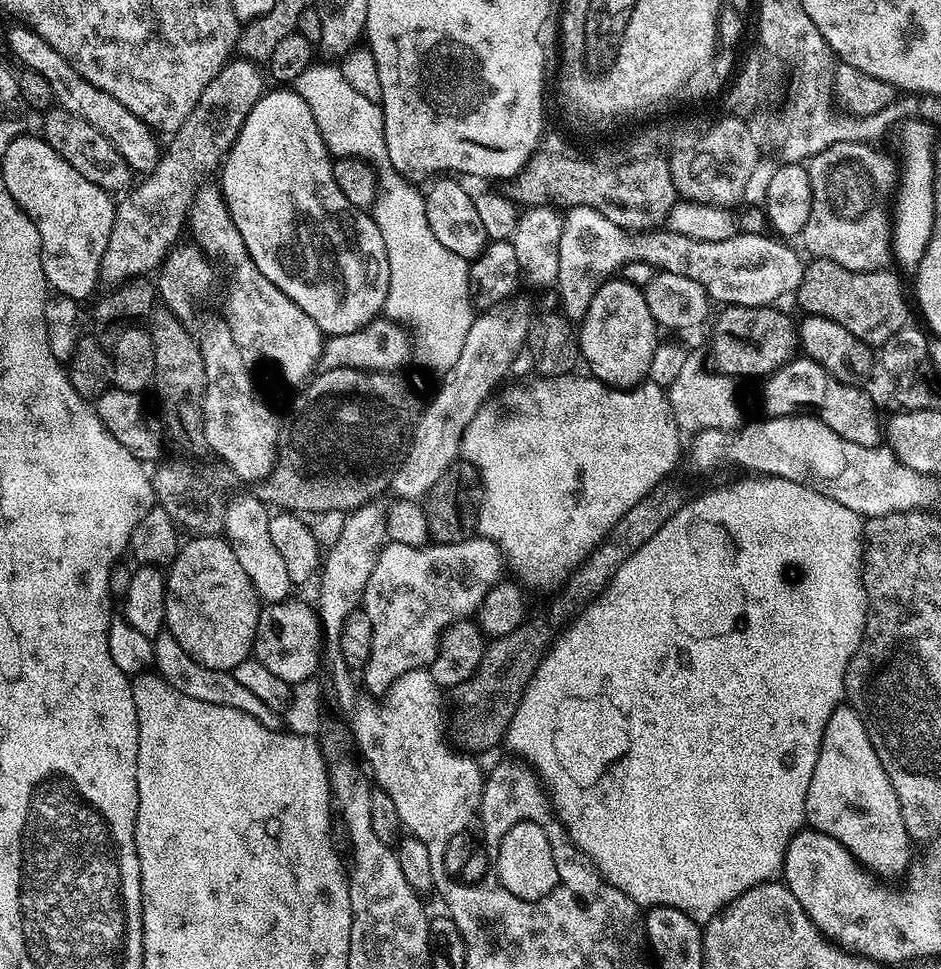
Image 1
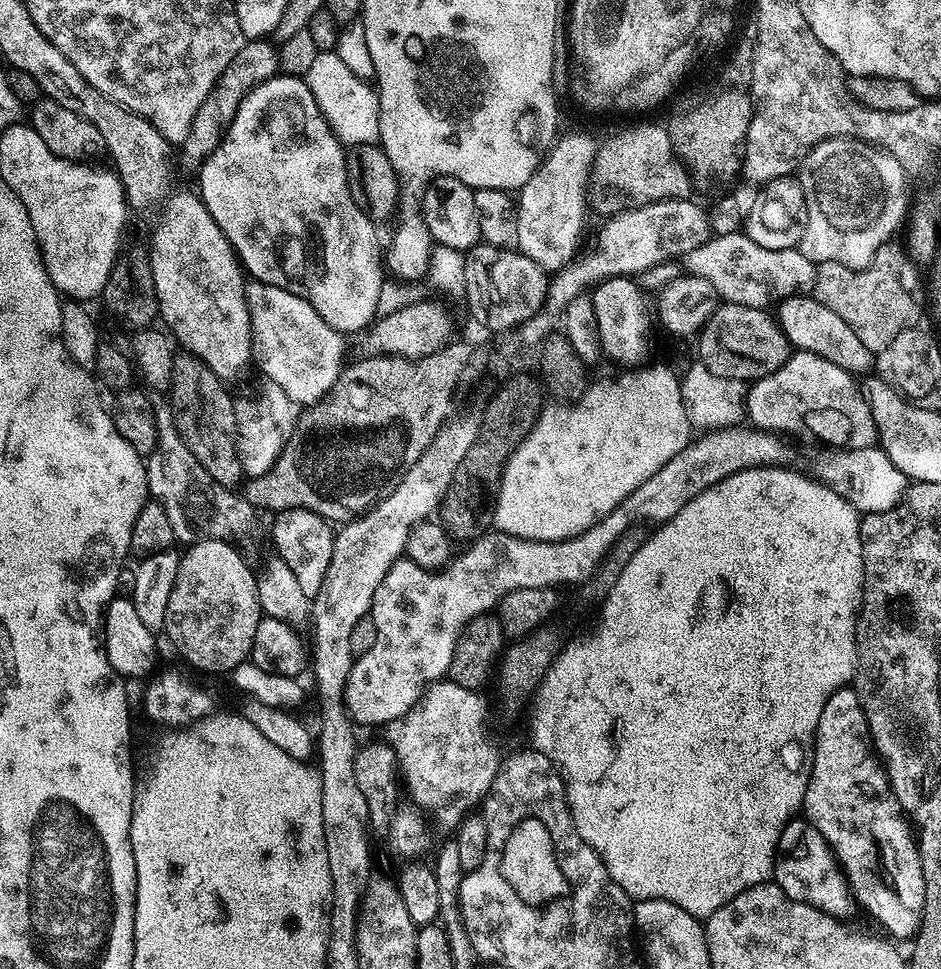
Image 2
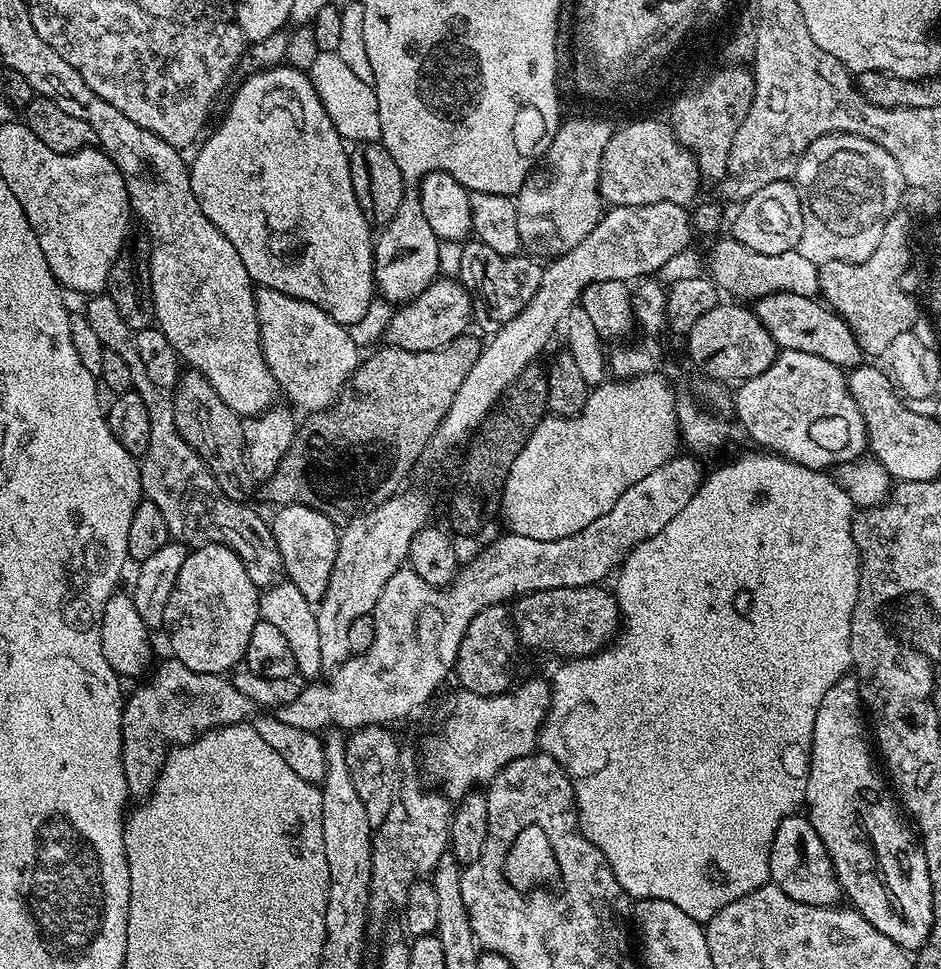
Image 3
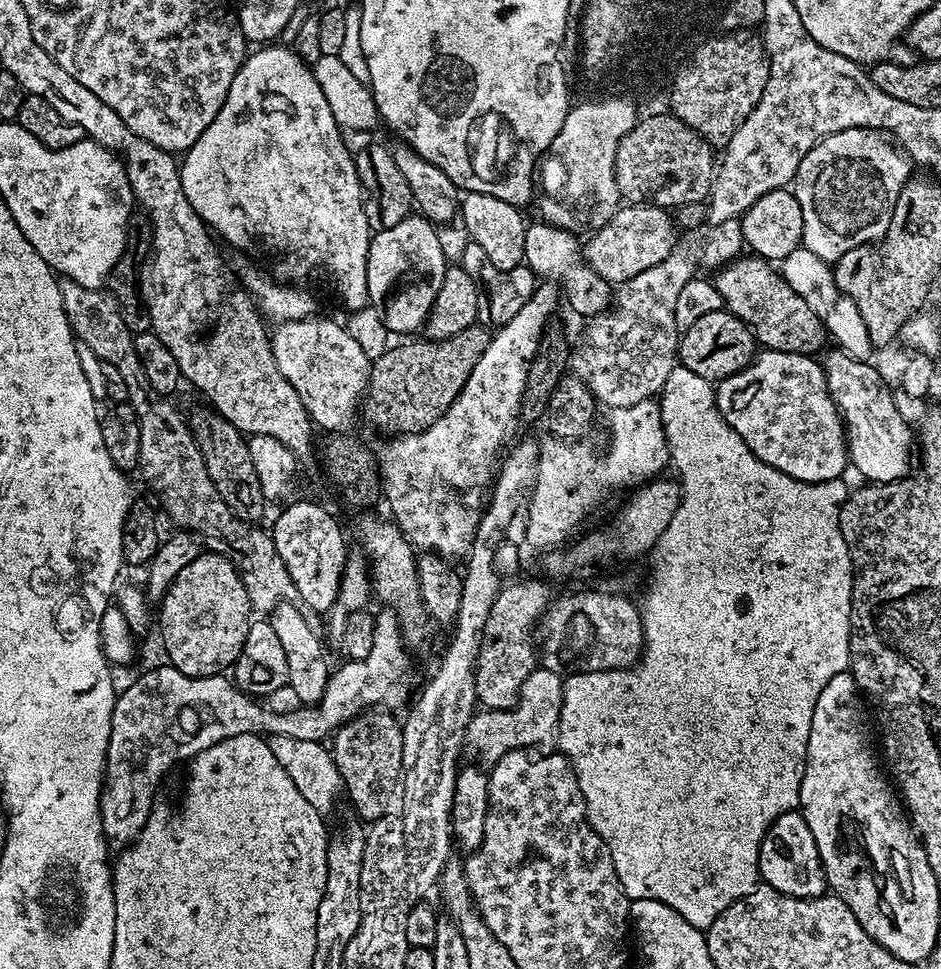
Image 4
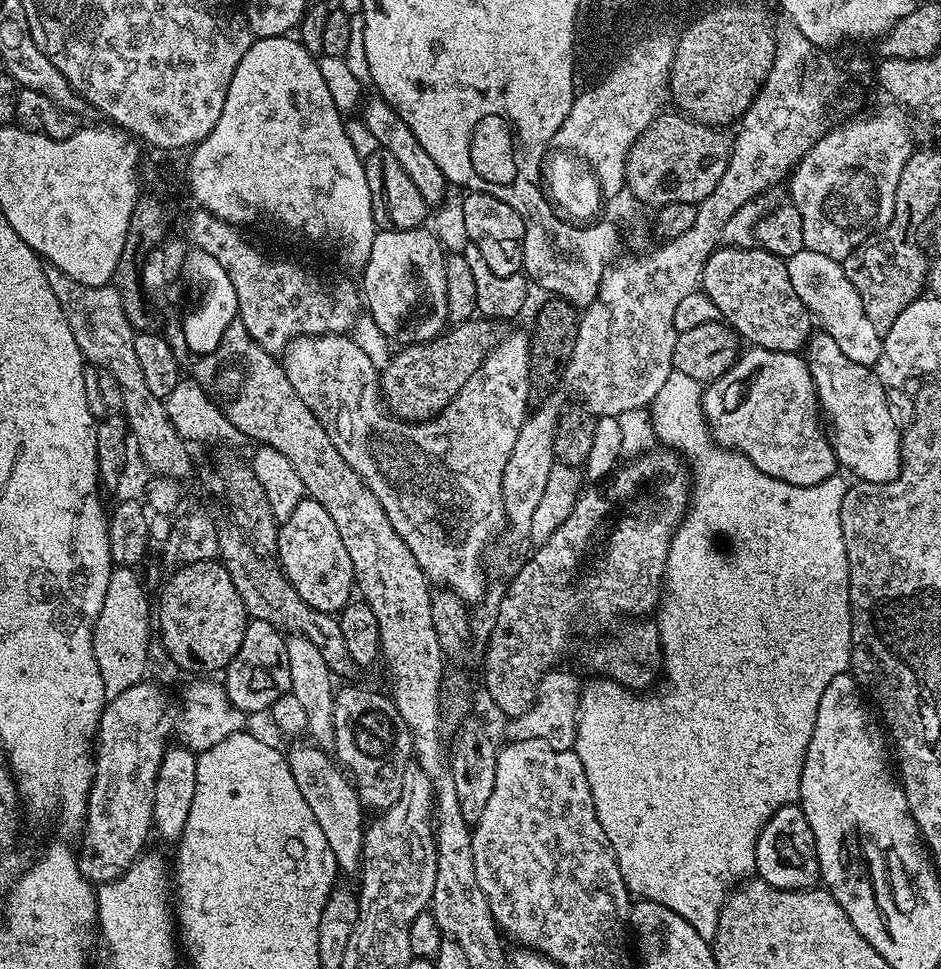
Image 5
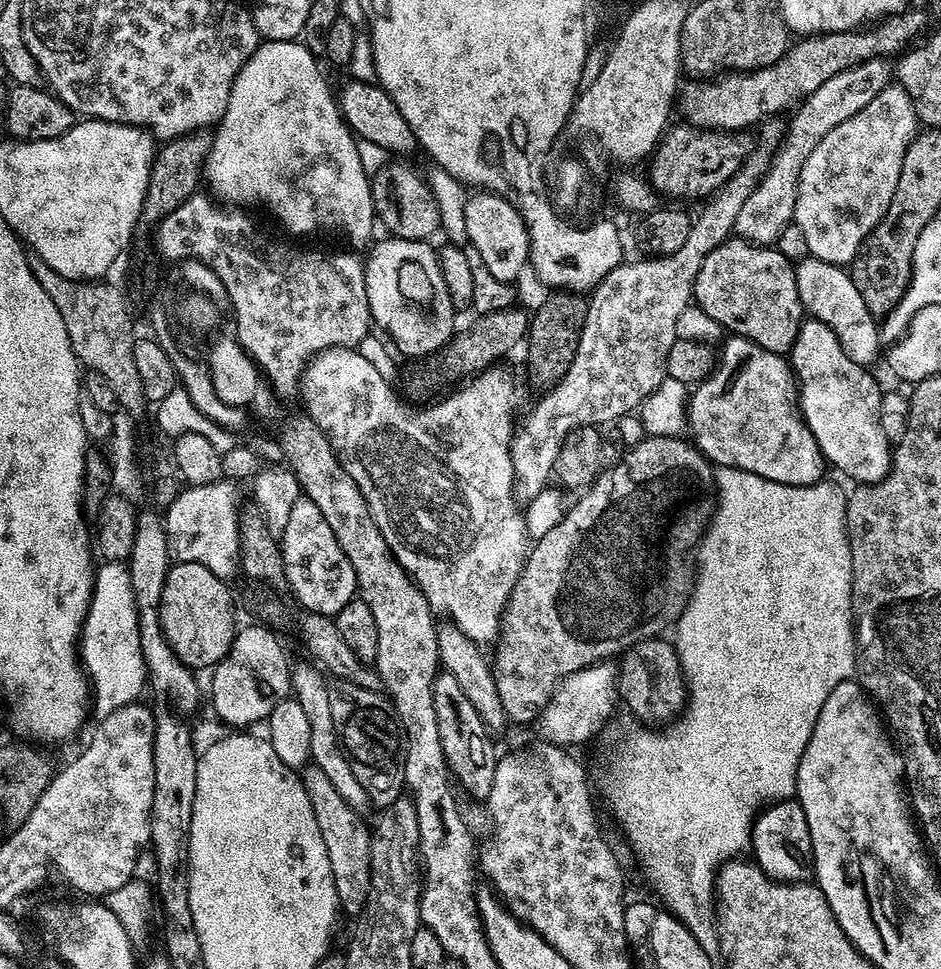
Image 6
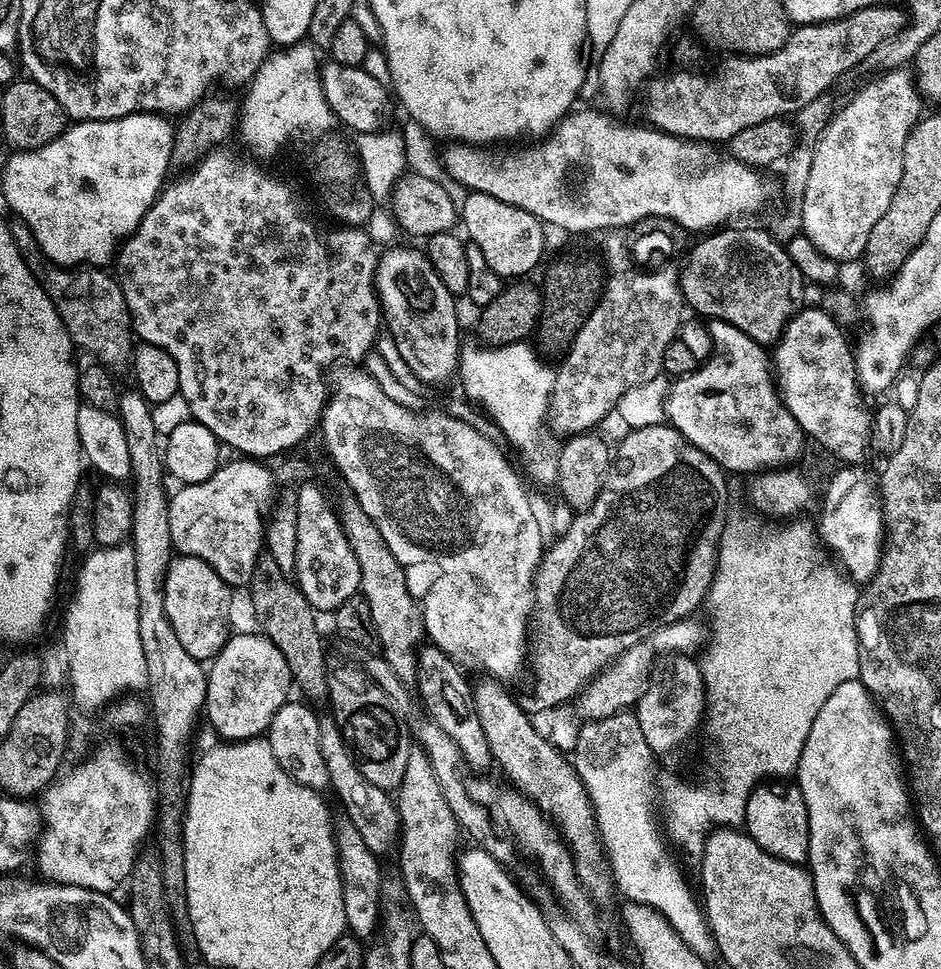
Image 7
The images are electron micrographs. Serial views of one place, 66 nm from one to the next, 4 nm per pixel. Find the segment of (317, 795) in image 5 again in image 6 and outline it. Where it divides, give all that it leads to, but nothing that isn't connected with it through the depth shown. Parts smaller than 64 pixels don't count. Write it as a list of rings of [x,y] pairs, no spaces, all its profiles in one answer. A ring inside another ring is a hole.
[[[315,766],[303,769],[304,789],[310,798],[310,806],[314,806],[314,818],[318,818],[318,830],[322,830],[322,842],[326,845],[331,870],[334,873],[335,889],[341,911],[344,914],[359,917],[363,913],[365,899],[368,897],[370,884],[370,848],[372,832],[360,822],[361,813],[348,805],[346,798],[334,790],[334,785],[322,770]]]

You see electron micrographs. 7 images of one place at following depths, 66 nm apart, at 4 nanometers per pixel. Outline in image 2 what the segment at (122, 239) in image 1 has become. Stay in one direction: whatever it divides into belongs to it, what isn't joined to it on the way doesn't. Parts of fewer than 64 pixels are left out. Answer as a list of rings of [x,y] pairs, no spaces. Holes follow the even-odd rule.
[[[264,38],[247,41],[219,76],[218,82],[211,88],[206,101],[199,106],[198,113],[190,124],[190,134],[182,145],[186,161],[196,166],[208,157],[219,146],[221,138],[228,130],[230,122],[233,121],[234,114],[237,113],[238,106],[244,101],[245,94],[279,71],[277,47],[268,42],[270,41]]]

